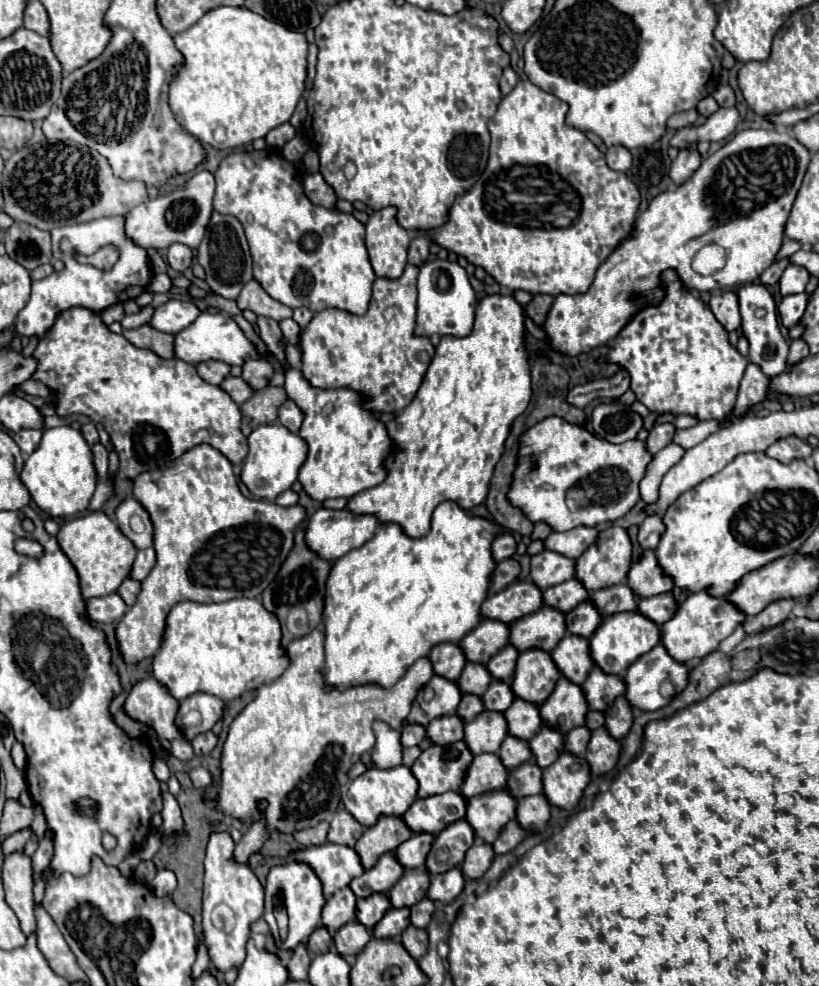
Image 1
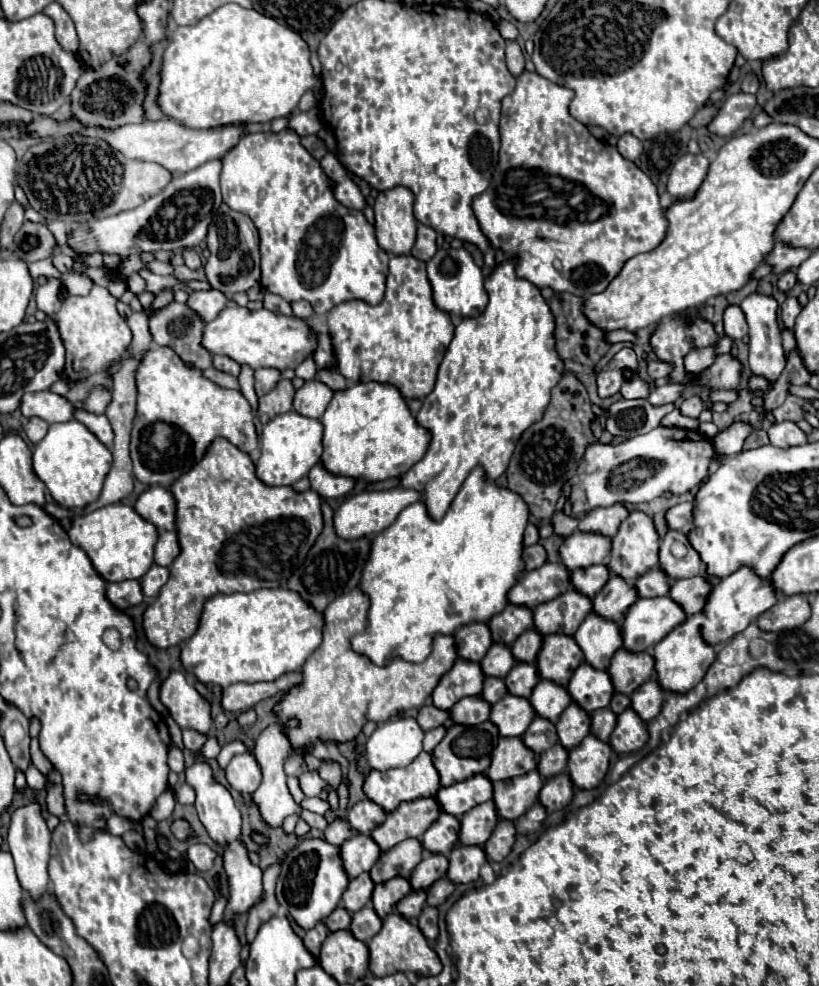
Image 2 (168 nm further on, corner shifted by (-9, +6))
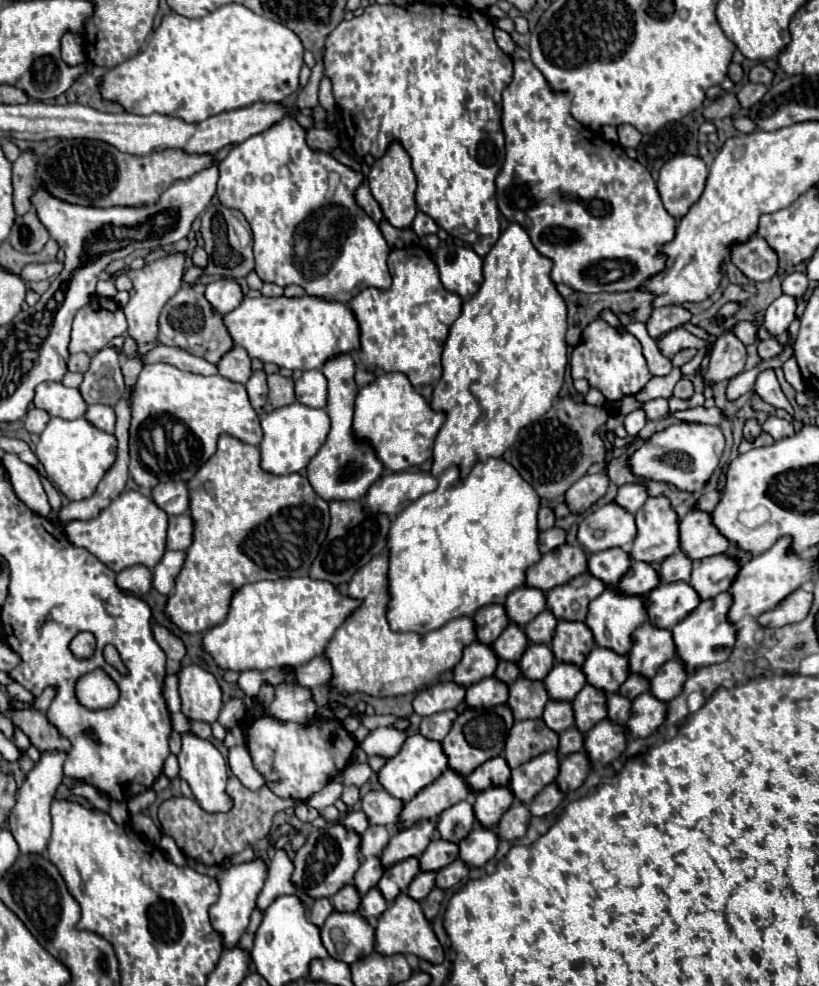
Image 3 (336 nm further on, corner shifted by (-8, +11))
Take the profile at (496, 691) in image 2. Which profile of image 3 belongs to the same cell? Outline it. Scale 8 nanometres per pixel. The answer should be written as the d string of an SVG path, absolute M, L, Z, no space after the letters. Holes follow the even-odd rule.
M500 660L498 668L494 672L494 676L506 684L512 684L518 676L520 676L520 666L518 662L508 662L508 660Z

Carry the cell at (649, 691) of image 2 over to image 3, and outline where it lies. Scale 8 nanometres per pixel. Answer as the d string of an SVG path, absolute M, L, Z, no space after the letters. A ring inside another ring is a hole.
M676 656L672 660L668 660L652 678L652 686L650 692L654 692L654 696L658 696L664 702L670 702L672 698L676 698L682 692L684 682L688 680L688 672L684 662Z

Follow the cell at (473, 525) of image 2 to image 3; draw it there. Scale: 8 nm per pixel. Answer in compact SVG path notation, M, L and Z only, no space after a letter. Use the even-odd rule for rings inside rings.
M502 458L476 462L462 480L456 466L440 476L440 486L406 506L390 526L388 622L394 632L426 634L452 618L472 616L486 604L504 604L506 596L526 584L526 570L542 554L538 550L540 496L522 480L518 470Z

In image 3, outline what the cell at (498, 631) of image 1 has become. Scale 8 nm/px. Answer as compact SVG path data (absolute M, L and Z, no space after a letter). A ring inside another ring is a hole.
M532 586L516 588L506 598L506 612L512 622L518 626L526 626L530 620L534 620L542 610L546 610L546 594Z

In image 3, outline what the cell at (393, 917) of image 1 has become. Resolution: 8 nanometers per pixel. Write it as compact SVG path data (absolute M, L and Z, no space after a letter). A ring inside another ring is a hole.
M418 872L418 874L422 874L422 876L416 876L412 880L412 884L408 886L408 894L414 900L422 902L428 896L428 892L436 886L436 872Z

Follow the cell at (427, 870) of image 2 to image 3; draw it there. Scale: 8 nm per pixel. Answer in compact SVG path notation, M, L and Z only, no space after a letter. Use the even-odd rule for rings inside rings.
M432 840L426 852L420 856L420 868L422 870L440 870L446 864L452 864L458 858L458 844L448 842L448 840Z

